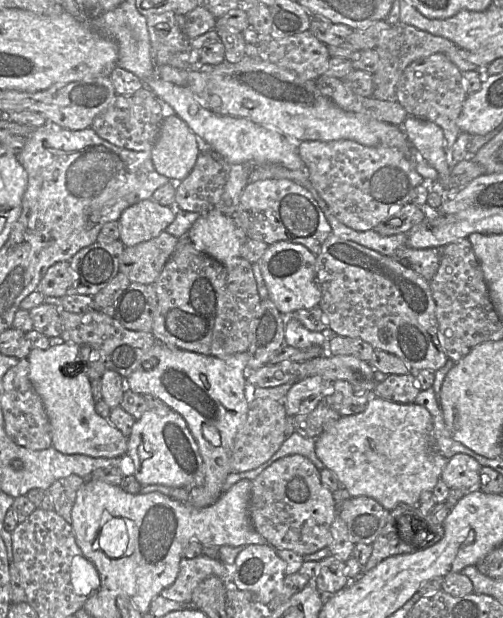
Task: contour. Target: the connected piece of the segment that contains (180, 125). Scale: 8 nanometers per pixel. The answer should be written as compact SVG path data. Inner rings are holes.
M176 113L164 117L151 148L155 170L177 184L191 172L199 153L197 135L187 123Z

